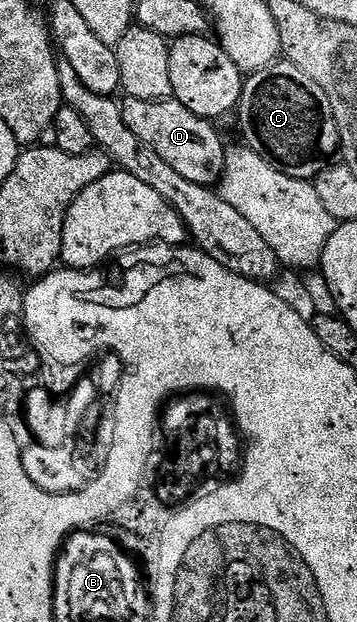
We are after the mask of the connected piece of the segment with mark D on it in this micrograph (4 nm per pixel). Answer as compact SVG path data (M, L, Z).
M127 97L121 108L125 123L129 123L129 129L146 145L151 145L153 151L157 151L157 155L165 159L165 163L185 175L185 179L211 187L222 178L228 146L223 145L218 131L211 126L214 124L208 118L199 117L189 111L189 107L174 99L150 101Z

